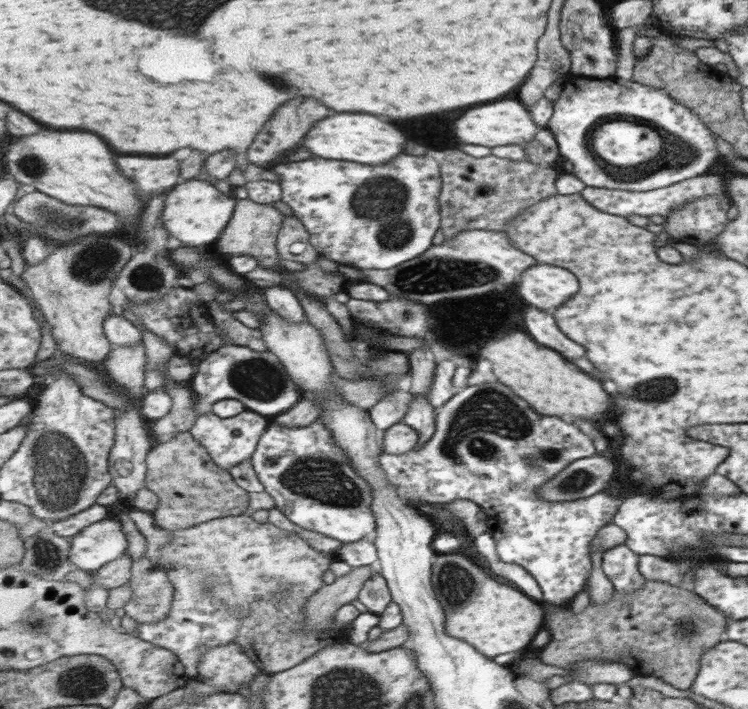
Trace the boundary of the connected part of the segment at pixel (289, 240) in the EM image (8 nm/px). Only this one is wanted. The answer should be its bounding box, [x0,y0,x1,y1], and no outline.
[278,215,318,264]

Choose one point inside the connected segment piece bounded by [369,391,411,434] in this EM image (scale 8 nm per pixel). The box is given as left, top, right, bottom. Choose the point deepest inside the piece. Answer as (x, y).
(390, 409)

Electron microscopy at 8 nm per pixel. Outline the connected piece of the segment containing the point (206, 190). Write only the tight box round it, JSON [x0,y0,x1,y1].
[163,180,238,248]

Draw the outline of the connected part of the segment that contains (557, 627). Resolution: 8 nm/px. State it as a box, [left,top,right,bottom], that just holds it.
[540,581,729,690]

